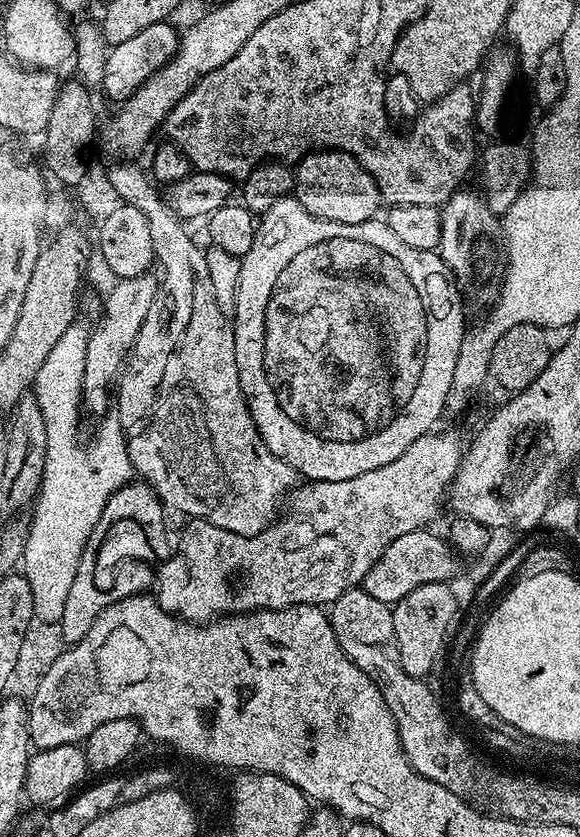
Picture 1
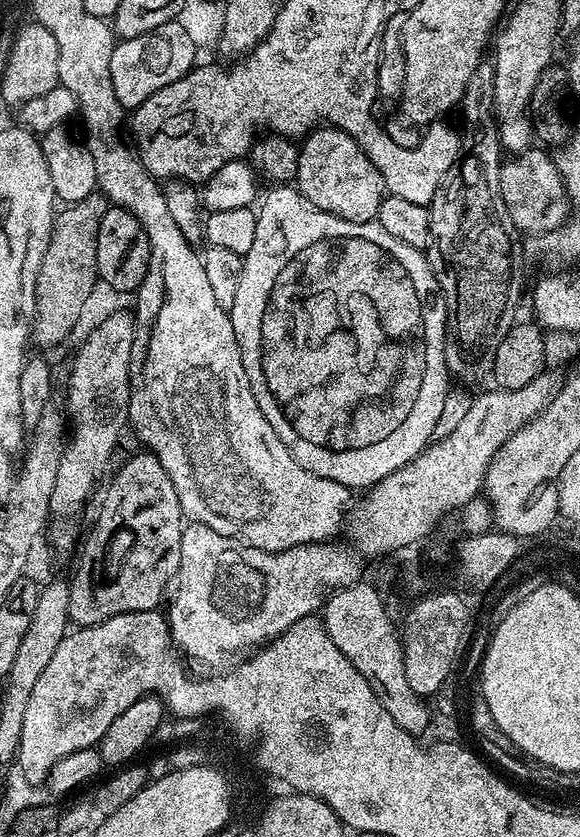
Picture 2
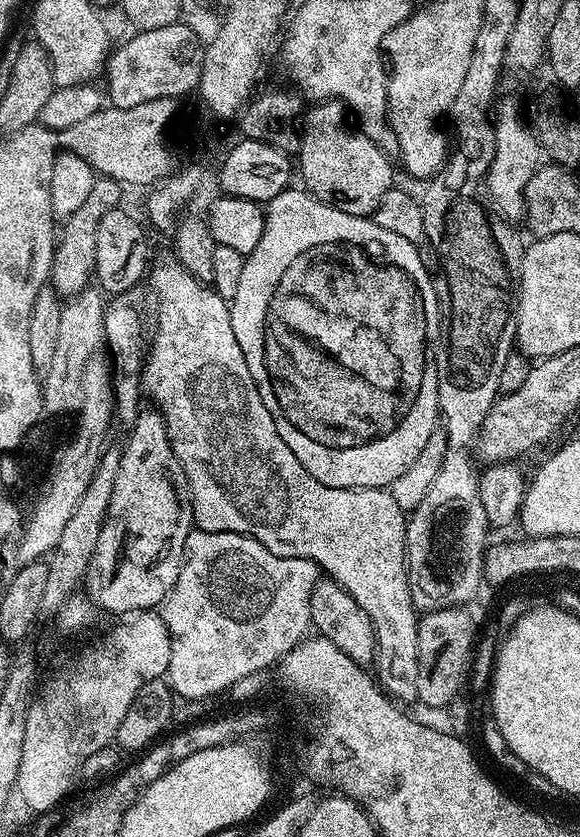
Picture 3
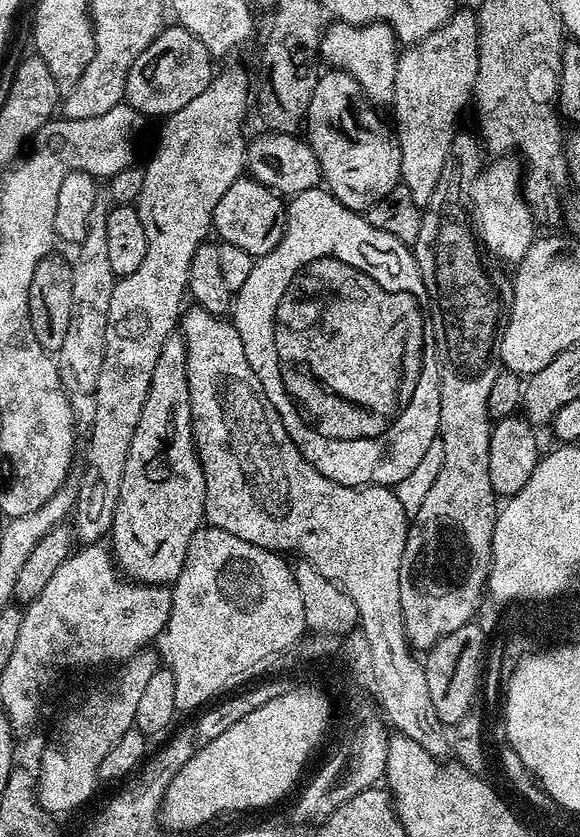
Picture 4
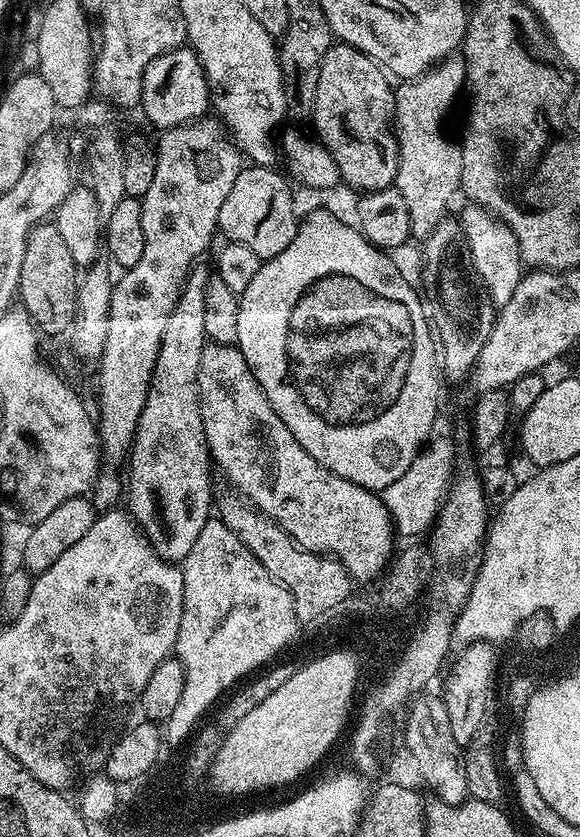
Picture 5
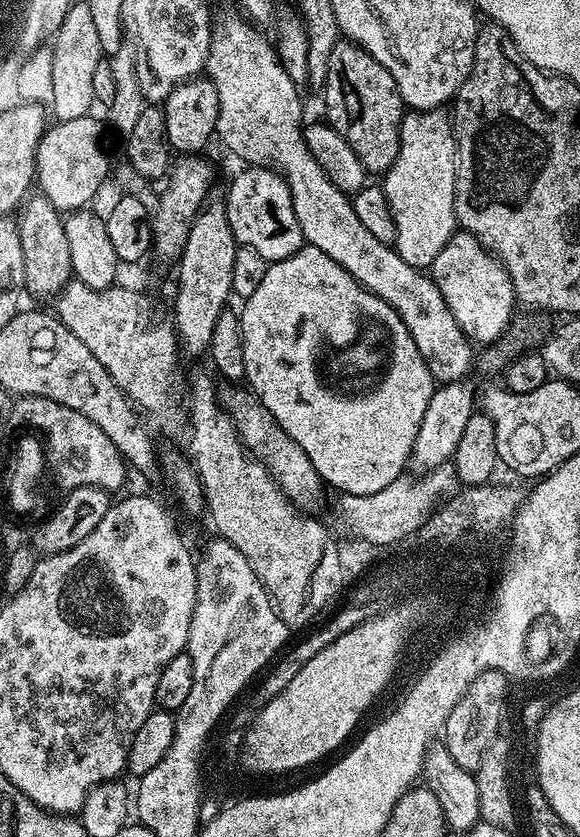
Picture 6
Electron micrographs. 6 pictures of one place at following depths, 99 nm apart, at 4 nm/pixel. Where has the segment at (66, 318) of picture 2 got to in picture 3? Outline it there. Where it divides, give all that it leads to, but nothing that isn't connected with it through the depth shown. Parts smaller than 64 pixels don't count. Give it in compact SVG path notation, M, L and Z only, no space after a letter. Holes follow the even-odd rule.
M97 175L89 196L74 210L74 214L63 217L64 229L59 229L58 243L52 254L51 287L55 288L61 297L71 298L83 292L86 285L93 279L96 263L94 262L94 241L98 235L98 222L102 222L110 210L121 207L125 185L109 176Z

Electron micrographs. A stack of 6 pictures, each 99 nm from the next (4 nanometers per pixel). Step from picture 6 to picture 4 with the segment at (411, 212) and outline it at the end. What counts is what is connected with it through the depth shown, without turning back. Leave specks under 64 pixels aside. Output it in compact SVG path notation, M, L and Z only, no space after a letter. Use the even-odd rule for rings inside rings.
M457 10L434 34L422 38L416 44L405 47L396 57L394 74L394 98L390 105L396 111L394 135L400 148L400 178L414 194L414 202L428 204L438 186L438 178L446 175L448 157L452 151L452 137L457 131L456 119L473 99L474 82L478 78L478 26L476 12Z

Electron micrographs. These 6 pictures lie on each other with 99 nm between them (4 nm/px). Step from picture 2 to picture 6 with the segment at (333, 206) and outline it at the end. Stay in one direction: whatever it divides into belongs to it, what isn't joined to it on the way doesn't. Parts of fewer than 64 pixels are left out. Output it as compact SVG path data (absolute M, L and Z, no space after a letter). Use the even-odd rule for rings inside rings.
M341 38L336 41L334 50L330 50L328 73L324 79L322 91L324 91L324 112L328 115L325 116L326 123L334 130L338 130L338 134L342 134L346 142L350 142L350 150L358 154L365 173L388 172L390 166L394 166L394 158L398 158L400 153L400 124L404 120L406 111L398 86L394 78L390 78L390 70L386 70L386 66L382 66L382 62L373 58L361 44L353 44L351 40Z

